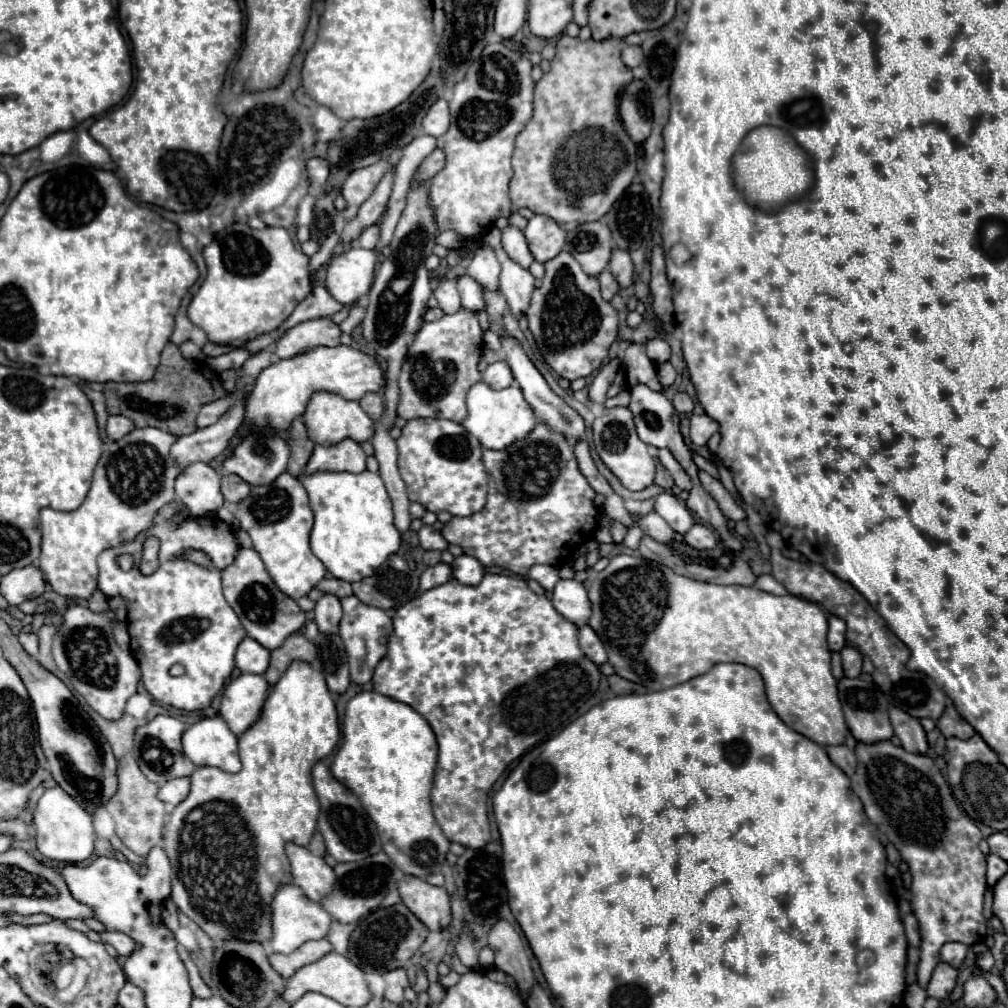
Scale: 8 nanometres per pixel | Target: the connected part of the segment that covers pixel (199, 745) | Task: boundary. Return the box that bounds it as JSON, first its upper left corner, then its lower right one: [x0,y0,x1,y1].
[181,716,241,772]

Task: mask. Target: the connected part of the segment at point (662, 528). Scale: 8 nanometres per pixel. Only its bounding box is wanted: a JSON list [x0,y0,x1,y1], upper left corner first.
[637,512,673,542]

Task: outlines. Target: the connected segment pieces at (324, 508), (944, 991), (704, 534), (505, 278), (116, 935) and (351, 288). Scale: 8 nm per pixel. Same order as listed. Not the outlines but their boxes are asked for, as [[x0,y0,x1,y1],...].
[[299,470,401,582],[927,962,959,1000],[685,522,717,550],[484,226,535,316],[101,932,137,956],[325,248,377,306]]

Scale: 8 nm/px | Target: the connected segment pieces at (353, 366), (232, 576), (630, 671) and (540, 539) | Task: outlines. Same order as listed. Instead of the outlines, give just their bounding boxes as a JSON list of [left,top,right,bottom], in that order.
[[245,346,385,432],[221,548,305,650],[587,554,847,746],[441,424,599,576]]

